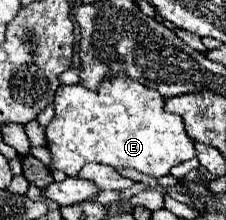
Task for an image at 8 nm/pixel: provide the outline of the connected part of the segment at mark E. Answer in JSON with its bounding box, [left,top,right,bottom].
[45,78,195,178]

